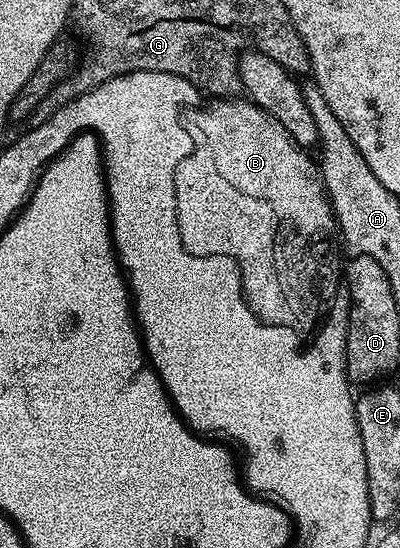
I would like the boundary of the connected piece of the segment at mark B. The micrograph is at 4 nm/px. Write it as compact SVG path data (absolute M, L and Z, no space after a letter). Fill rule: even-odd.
M239 96L213 101L212 110L207 110L201 116L202 127L209 130L210 145L214 151L215 162L219 170L226 175L240 190L254 194L258 198L267 198L272 202L277 212L285 212L288 216L300 216L307 219L309 224L315 224L319 231L336 227L335 211L331 208L331 199L327 196L327 189L323 187L323 175L320 167L310 158L304 147L298 146L287 134L277 128L273 116L264 114L263 110L250 100ZM251 118L259 118L252 128L251 134L247 129L251 126Z

